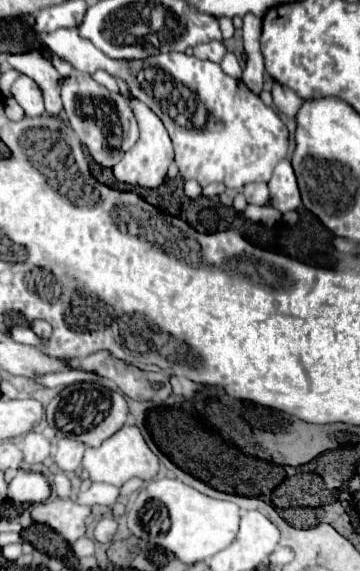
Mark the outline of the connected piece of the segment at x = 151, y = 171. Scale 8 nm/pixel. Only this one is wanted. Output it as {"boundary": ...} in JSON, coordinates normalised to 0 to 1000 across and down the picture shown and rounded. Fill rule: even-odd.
{"boundary":[[[356,168],[356,186],[367,189],[378,210],[383,210],[383,224],[389,224],[389,242],[383,249],[344,270],[344,277],[317,291],[317,308],[328,319],[350,319],[350,322],[372,322],[372,326],[394,326],[394,329],[439,329],[456,312],[461,312],[461,298],[483,280],[483,263],[478,263],[478,249],[472,238],[450,217],[450,210],[389,175],[378,175],[378,168]]]}

